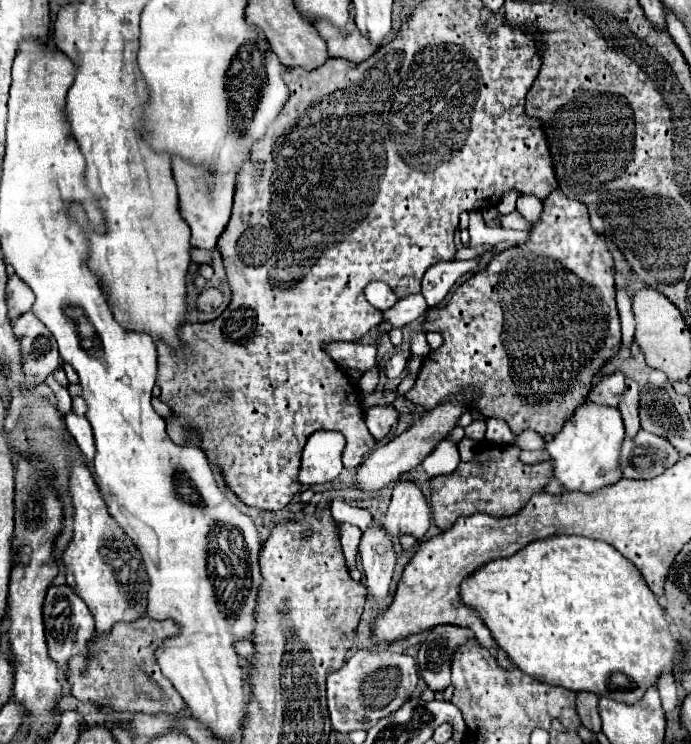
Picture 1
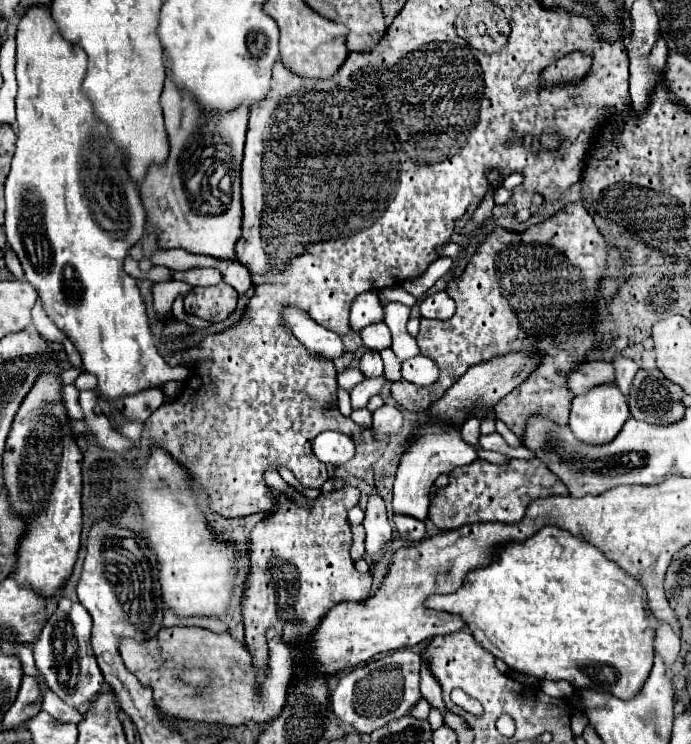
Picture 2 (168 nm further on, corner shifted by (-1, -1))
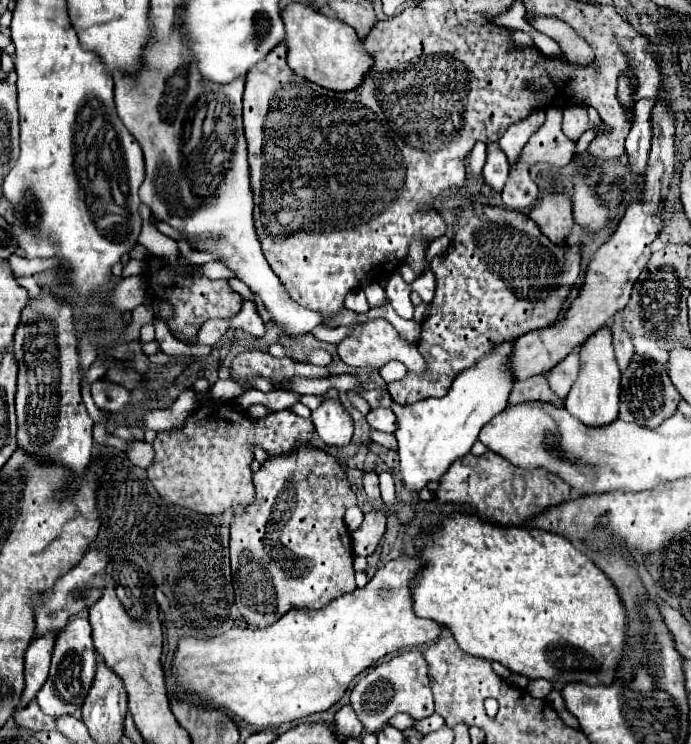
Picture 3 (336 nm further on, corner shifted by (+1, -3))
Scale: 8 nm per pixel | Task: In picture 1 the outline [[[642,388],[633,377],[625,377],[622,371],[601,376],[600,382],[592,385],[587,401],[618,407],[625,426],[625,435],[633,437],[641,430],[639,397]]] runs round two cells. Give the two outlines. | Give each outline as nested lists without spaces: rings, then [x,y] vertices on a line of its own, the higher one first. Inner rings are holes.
[[[622,371],[601,376],[600,382],[592,385],[587,401],[618,407],[625,389],[625,375]]]
[[[625,377],[624,394],[618,404],[618,410],[622,415],[622,421],[625,426],[625,435],[633,437],[641,430],[639,418],[639,397],[642,388],[639,387],[638,381],[633,377]]]

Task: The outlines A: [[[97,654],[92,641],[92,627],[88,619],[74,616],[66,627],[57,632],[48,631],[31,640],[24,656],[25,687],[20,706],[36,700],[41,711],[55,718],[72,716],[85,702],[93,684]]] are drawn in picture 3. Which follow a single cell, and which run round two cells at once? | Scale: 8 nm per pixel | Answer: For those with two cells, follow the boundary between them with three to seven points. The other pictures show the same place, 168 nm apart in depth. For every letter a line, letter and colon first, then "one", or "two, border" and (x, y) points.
A: two, border (58, 632), (53, 645), (48, 674), (36, 692), (36, 699)

